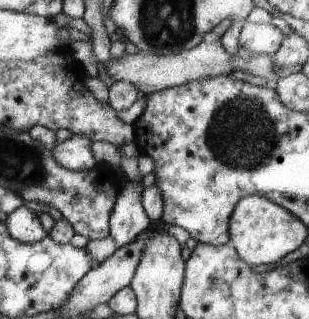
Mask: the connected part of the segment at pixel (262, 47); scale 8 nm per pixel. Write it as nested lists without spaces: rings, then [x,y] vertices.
[[[245,22],[241,29],[238,45],[251,53],[271,55],[282,47],[283,35],[280,28],[272,24]]]

